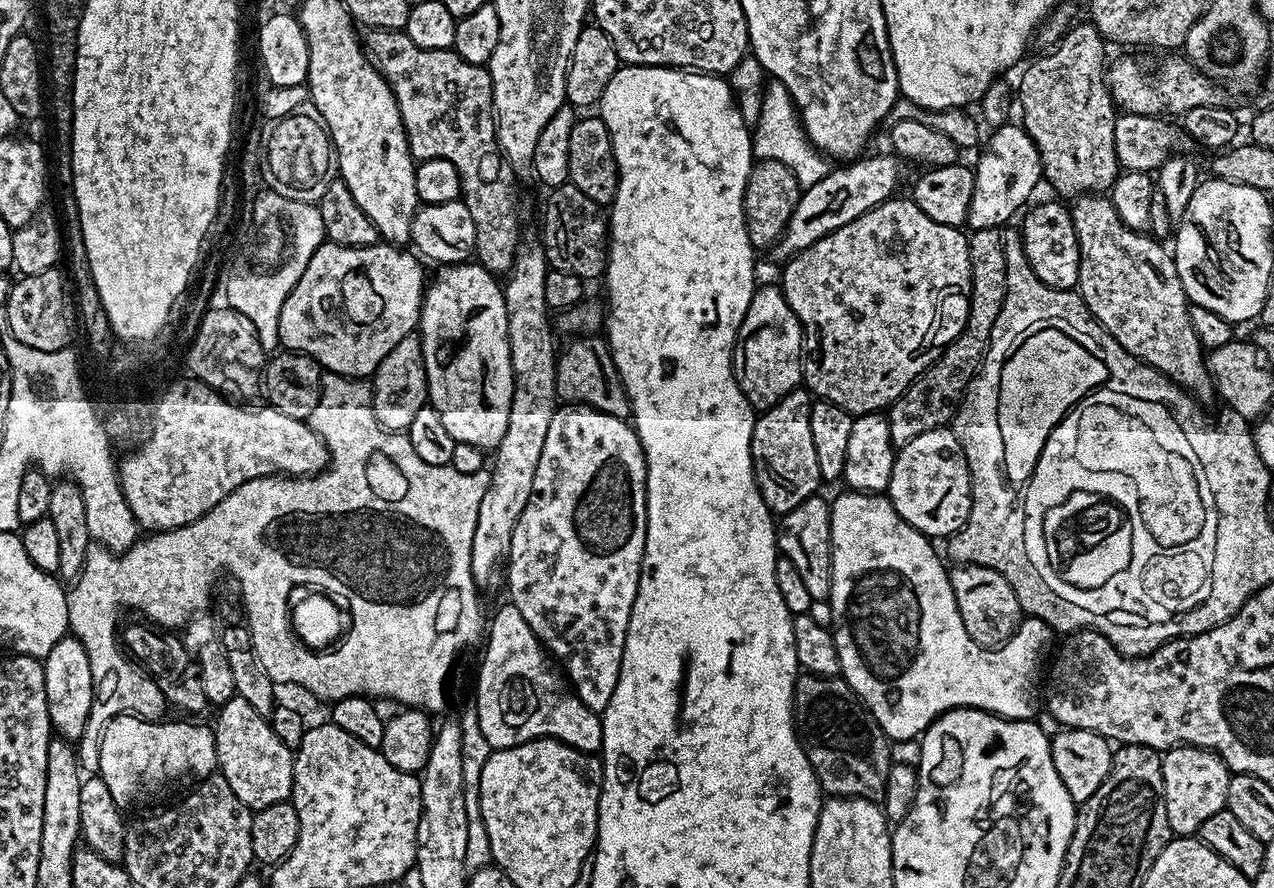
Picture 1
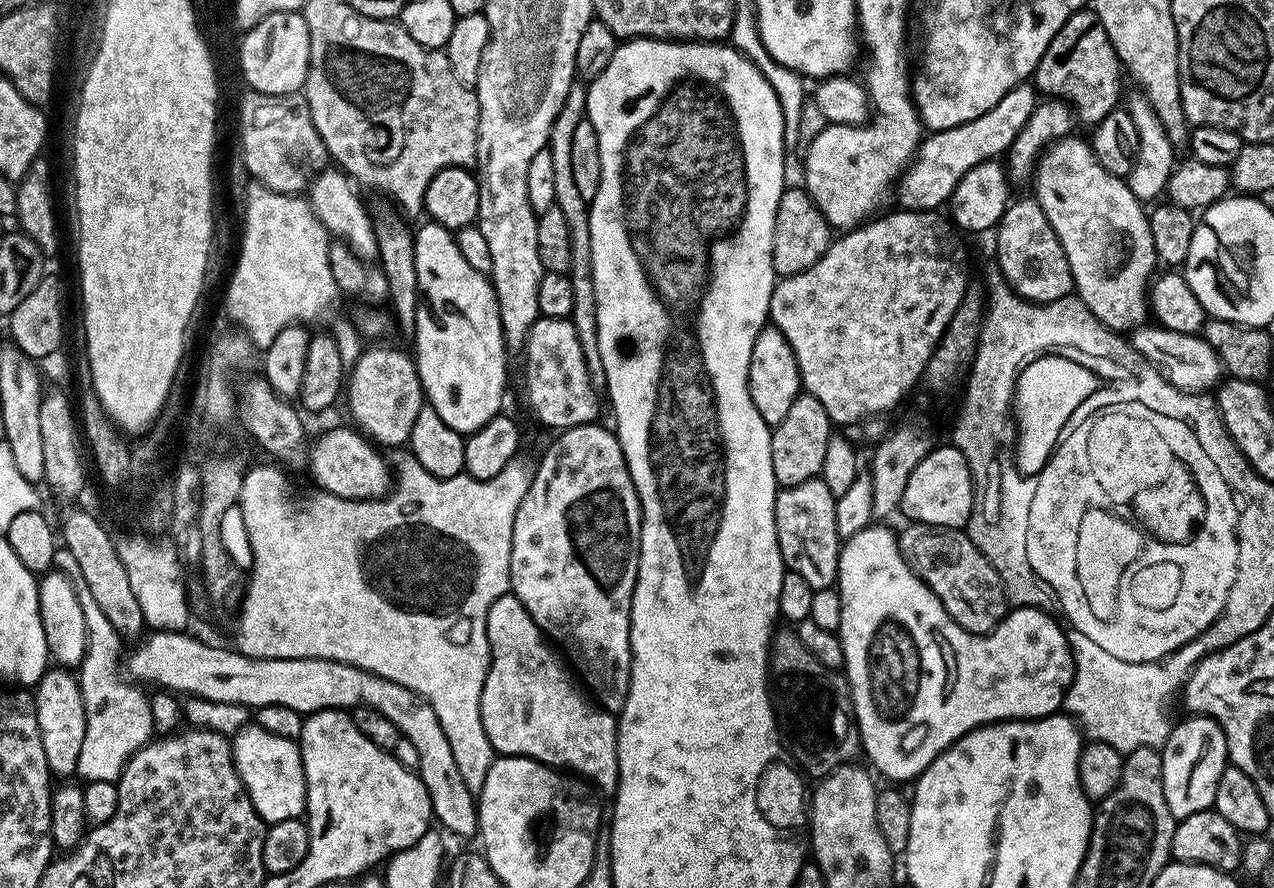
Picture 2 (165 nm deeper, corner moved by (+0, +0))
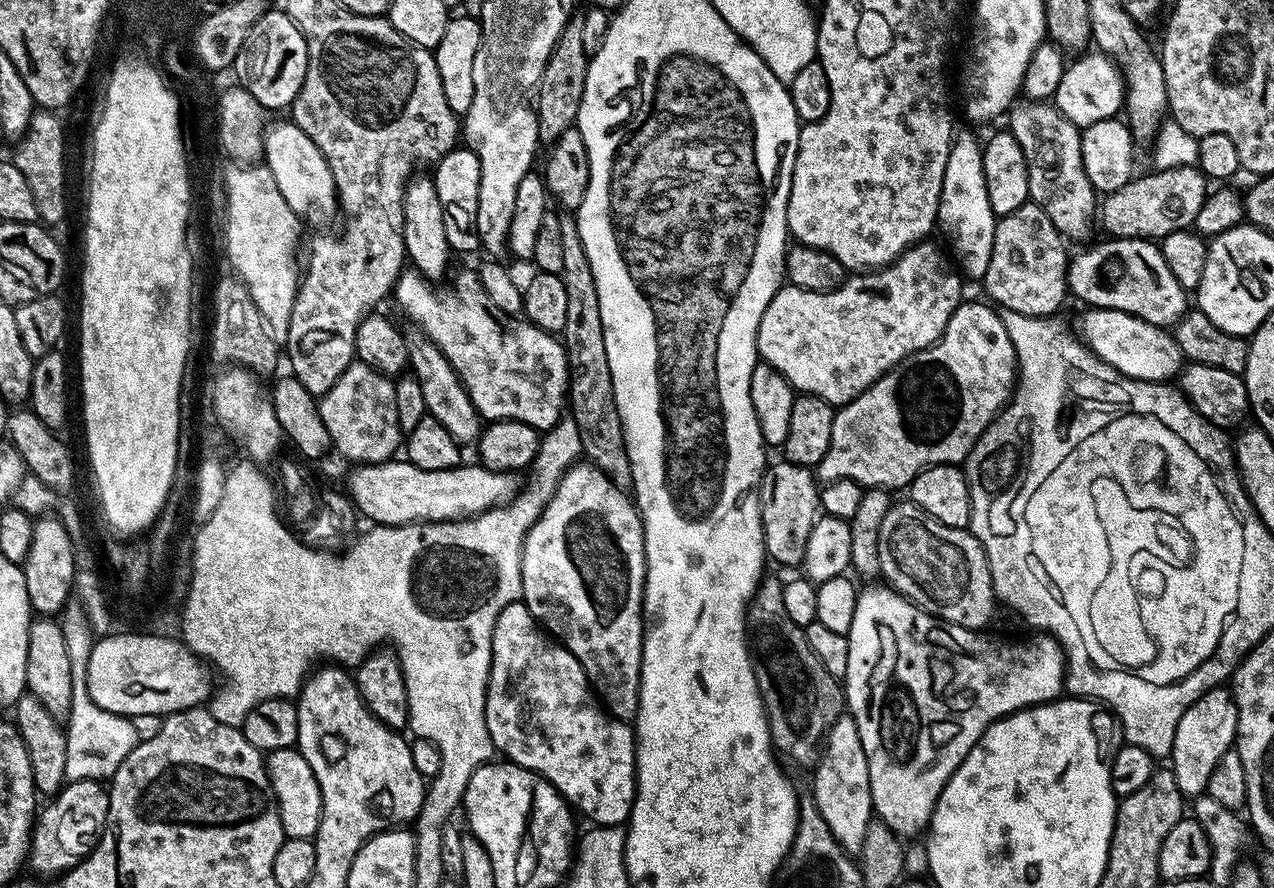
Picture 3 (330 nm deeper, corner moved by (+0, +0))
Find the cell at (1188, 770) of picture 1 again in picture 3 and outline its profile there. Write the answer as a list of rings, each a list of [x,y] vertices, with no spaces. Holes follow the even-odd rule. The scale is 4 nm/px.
[[[1221,686],[1202,694],[1186,714],[1182,714],[1182,722],[1178,722],[1178,730],[1174,730],[1174,746],[1170,757],[1170,767],[1178,782],[1178,790],[1185,798],[1203,796],[1208,791],[1210,773],[1218,766],[1218,758],[1226,754],[1228,748],[1236,742],[1238,726],[1238,706],[1236,699],[1227,687]]]

